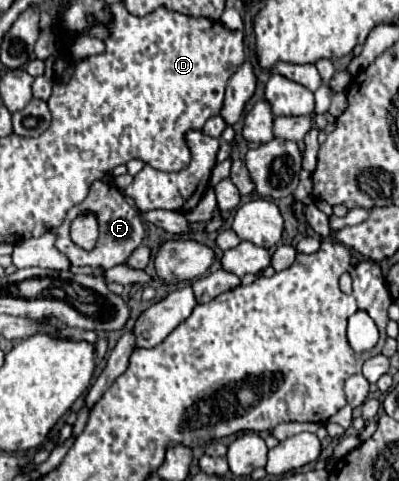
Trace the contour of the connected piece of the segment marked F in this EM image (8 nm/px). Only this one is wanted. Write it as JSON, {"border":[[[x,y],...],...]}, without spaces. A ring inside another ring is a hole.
{"border":[[[97,180],[97,182],[91,184],[87,198],[85,198],[81,204],[77,204],[77,206],[73,206],[73,208],[69,210],[65,222],[63,222],[55,232],[57,232],[57,236],[59,236],[57,242],[55,242],[55,248],[57,248],[63,256],[67,256],[67,260],[69,260],[73,266],[91,266],[91,268],[101,266],[101,268],[105,268],[105,270],[107,270],[107,268],[113,268],[113,266],[117,266],[117,264],[123,264],[123,262],[129,258],[129,254],[131,254],[131,252],[143,242],[143,238],[147,236],[147,228],[145,228],[145,224],[143,224],[139,212],[137,212],[135,208],[131,208],[131,206],[125,202],[125,198],[123,198],[123,194],[119,192],[117,186],[113,186],[113,184],[103,184],[101,180]],[[85,210],[89,210],[91,214],[95,214],[97,224],[99,224],[99,238],[97,238],[97,244],[95,244],[93,252],[77,252],[77,244],[73,244],[73,240],[69,238],[69,226],[71,226],[71,222],[75,220],[77,214],[81,214],[81,212],[85,212]]]}

